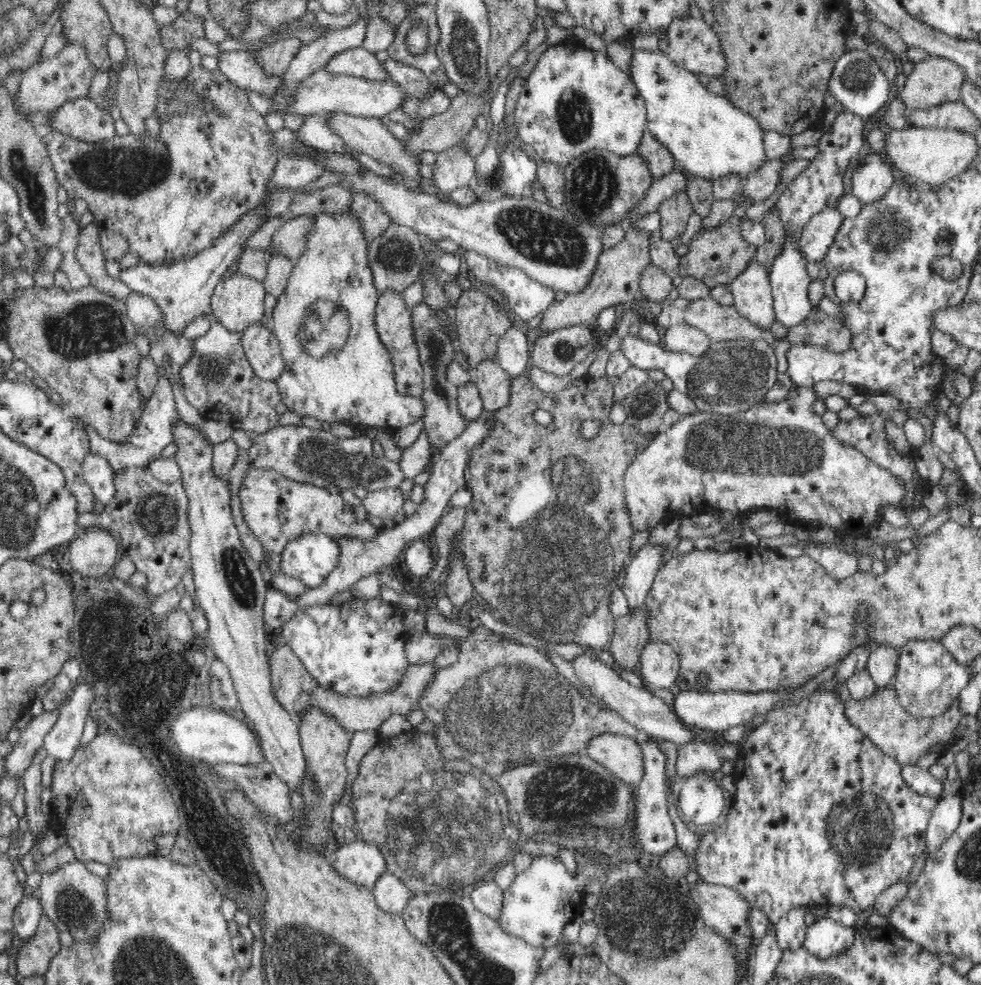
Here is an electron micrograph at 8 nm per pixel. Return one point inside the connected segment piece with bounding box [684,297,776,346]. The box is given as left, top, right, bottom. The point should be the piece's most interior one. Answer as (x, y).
(720, 323)

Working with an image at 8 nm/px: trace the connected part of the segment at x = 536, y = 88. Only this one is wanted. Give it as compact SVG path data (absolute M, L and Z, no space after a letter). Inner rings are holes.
M550 46L526 78L514 111L518 143L544 163L562 166L590 149L604 149L620 156L636 155L643 132L647 128L645 100L630 75L616 67L602 52L578 46Z

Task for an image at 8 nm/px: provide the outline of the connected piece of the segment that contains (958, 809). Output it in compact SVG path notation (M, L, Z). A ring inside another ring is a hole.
M946 779L942 784L942 794L930 817L923 852L928 857L936 854L940 846L952 836L962 818L962 799L958 795L961 784L957 779Z

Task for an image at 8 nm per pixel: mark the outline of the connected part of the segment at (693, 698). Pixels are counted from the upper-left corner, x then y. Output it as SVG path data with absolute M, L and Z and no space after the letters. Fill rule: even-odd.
M782 690L782 694L772 691L762 691L757 693L745 693L740 691L720 691L711 693L710 691L680 691L674 696L672 712L678 716L680 722L697 726L702 730L713 730L718 733L732 728L732 726L747 726L751 724L752 718L762 714L766 715L774 706L780 706L784 700L788 700L794 692Z

